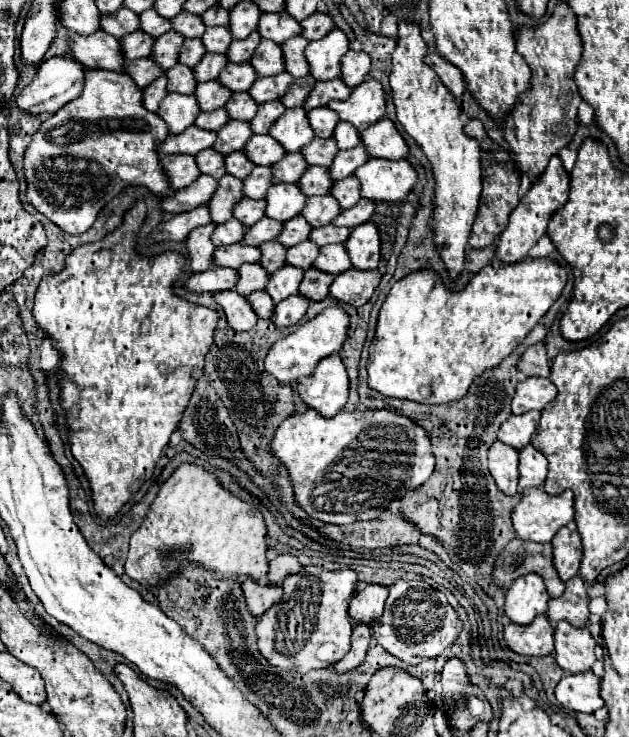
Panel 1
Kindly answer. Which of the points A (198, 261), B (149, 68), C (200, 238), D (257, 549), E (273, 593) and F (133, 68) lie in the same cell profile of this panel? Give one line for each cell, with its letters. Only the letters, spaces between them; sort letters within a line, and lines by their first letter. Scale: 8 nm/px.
A C
B F
D
E

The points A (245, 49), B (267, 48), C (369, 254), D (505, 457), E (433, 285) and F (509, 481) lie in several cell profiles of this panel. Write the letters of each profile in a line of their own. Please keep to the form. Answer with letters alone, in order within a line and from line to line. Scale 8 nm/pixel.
A
B
C
D F
E

